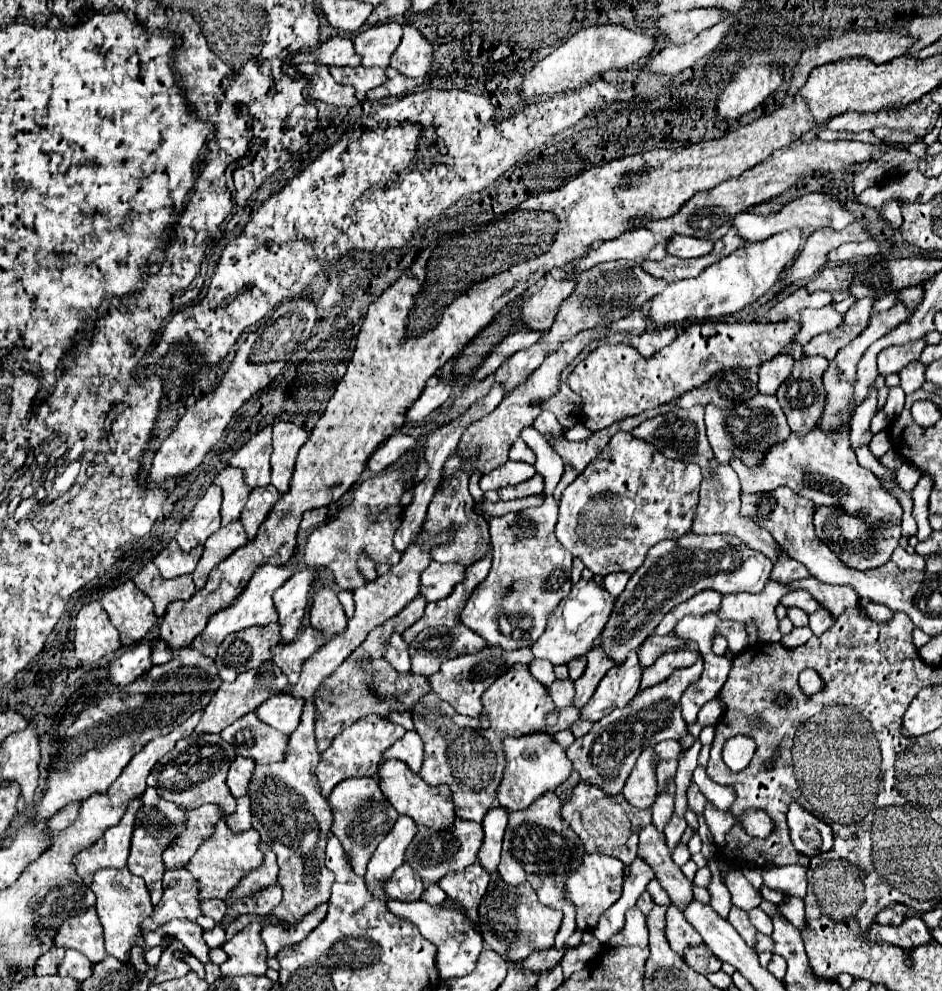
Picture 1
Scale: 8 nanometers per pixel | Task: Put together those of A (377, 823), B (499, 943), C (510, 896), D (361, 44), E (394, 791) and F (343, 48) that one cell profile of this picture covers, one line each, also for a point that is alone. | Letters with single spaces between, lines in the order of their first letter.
A
B C
D
E
F

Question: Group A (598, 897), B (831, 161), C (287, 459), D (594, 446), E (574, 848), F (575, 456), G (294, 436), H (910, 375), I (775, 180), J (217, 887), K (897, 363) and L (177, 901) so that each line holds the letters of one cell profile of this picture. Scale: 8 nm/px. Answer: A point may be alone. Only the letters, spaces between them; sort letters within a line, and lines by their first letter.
A
B I
C G
D F
E
H
J
K
L

